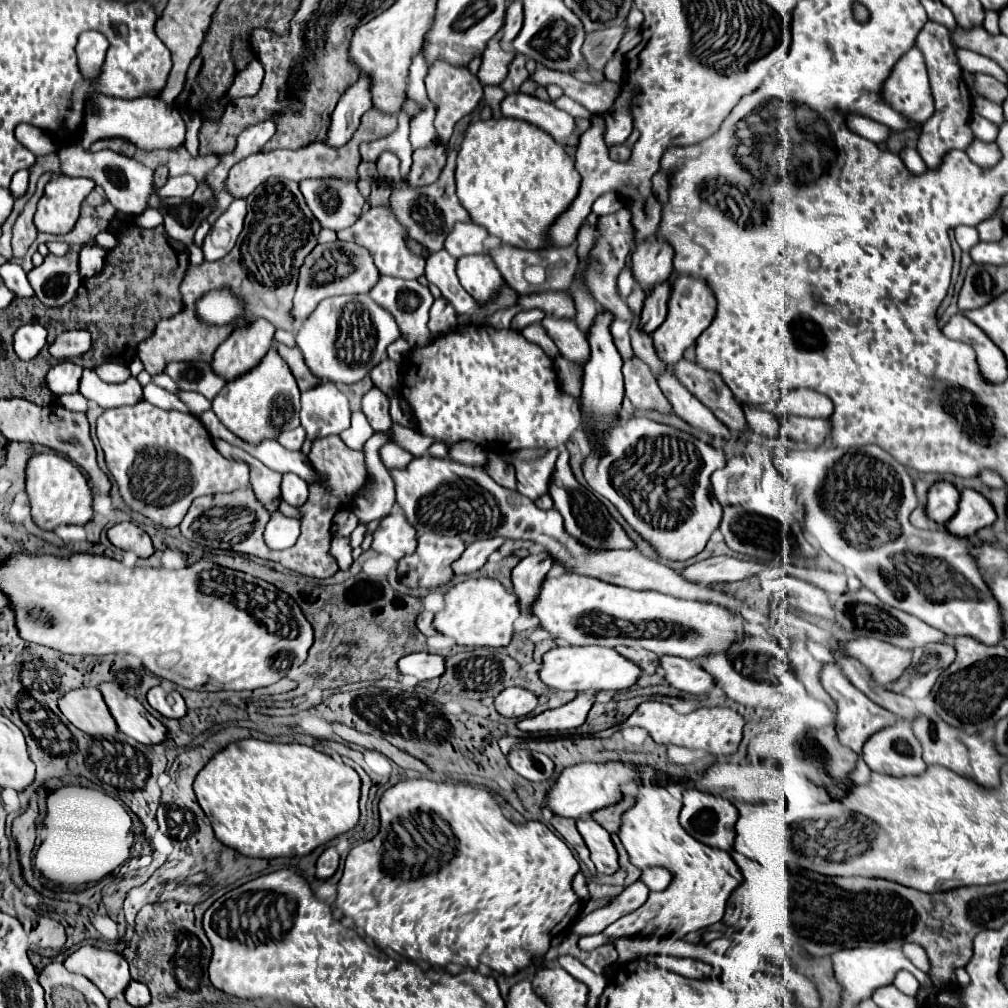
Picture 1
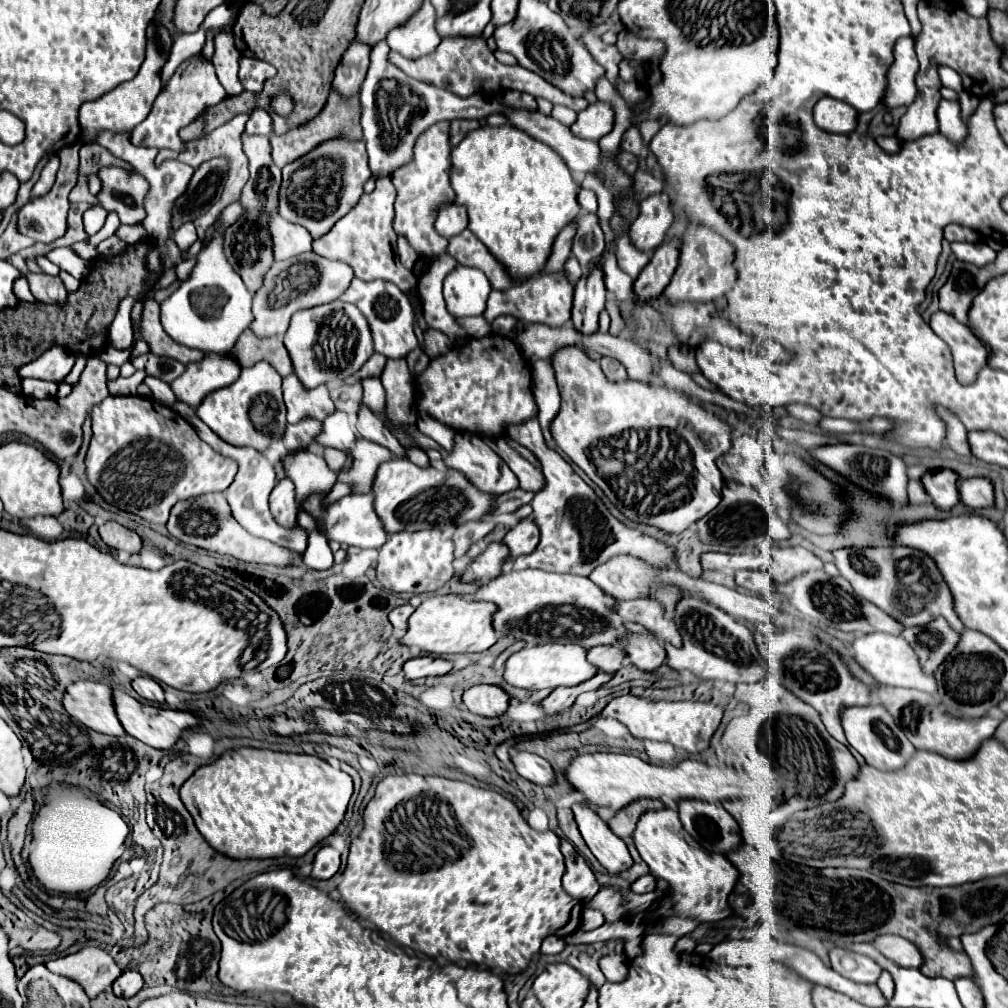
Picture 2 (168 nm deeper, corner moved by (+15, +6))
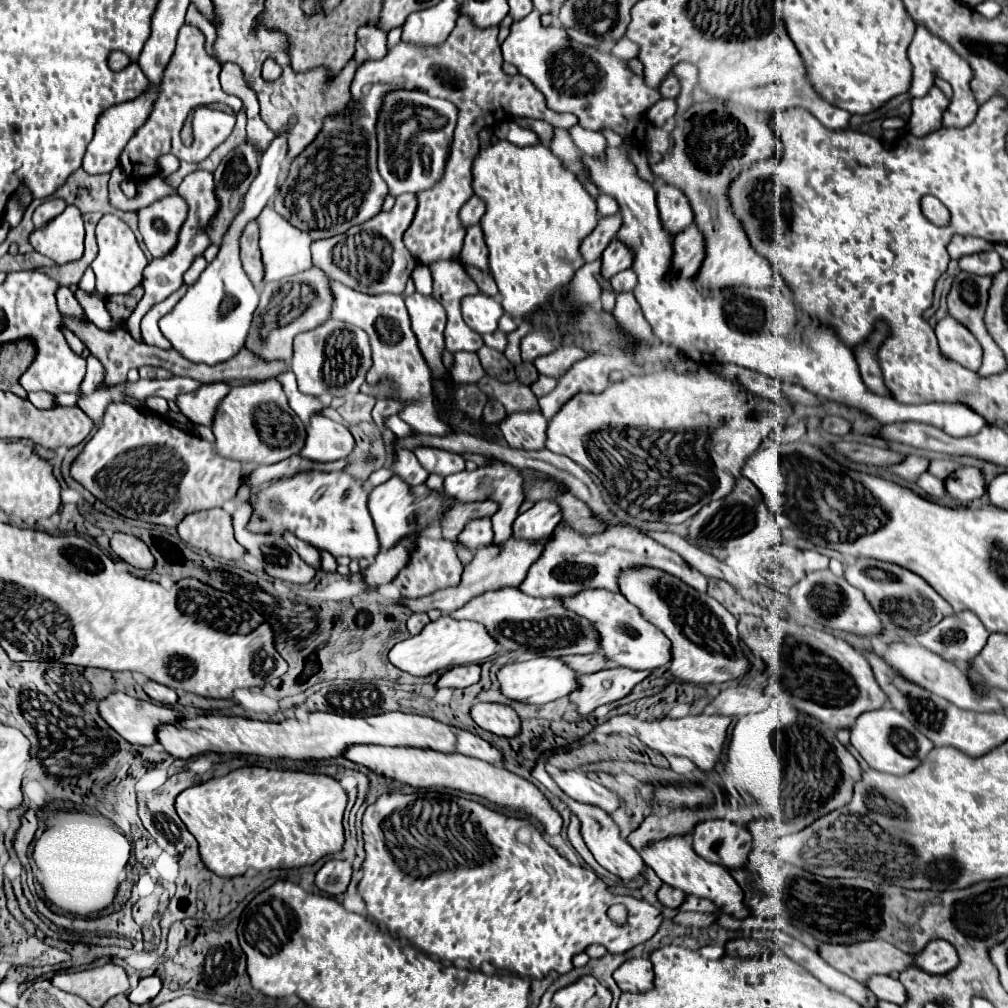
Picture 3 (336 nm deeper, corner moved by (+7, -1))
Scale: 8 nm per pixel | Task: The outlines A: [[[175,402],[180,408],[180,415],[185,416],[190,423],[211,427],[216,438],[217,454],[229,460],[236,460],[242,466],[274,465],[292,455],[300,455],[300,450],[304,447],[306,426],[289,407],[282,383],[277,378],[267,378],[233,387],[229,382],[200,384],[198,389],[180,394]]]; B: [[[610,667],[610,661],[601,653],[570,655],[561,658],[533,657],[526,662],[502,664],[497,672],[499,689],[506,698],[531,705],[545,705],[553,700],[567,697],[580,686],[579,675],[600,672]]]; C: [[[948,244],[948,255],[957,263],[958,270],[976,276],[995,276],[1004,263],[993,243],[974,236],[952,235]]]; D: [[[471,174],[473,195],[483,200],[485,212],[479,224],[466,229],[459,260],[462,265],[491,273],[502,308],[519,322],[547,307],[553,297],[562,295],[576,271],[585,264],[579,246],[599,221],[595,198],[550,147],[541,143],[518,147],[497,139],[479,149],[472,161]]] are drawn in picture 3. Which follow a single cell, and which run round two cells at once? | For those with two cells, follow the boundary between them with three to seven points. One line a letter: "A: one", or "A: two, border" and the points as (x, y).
A: two, border (231, 387), (217, 404), (211, 426)
B: two, border (560, 658), (570, 666), (579, 674)
C: two, border (993, 249), (965, 254), (957, 263)
D: two, border (479, 224), (488, 250), (487, 264), (491, 272)

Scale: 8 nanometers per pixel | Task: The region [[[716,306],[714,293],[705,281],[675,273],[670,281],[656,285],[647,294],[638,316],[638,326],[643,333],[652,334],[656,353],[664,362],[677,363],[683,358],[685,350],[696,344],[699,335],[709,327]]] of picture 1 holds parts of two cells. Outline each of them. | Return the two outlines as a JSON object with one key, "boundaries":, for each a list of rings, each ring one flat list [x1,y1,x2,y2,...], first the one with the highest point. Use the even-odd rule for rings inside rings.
{"boundaries":[[[674,274,670,280,668,313,665,321,652,333,654,347,659,357,668,364,677,363,683,358,685,350,696,344,703,330,709,327,716,312,716,300,711,288,702,279]],[[667,281,656,285,651,293,647,294,640,316,638,316,638,326,643,333,652,334,665,321,670,289,670,281]]]}

